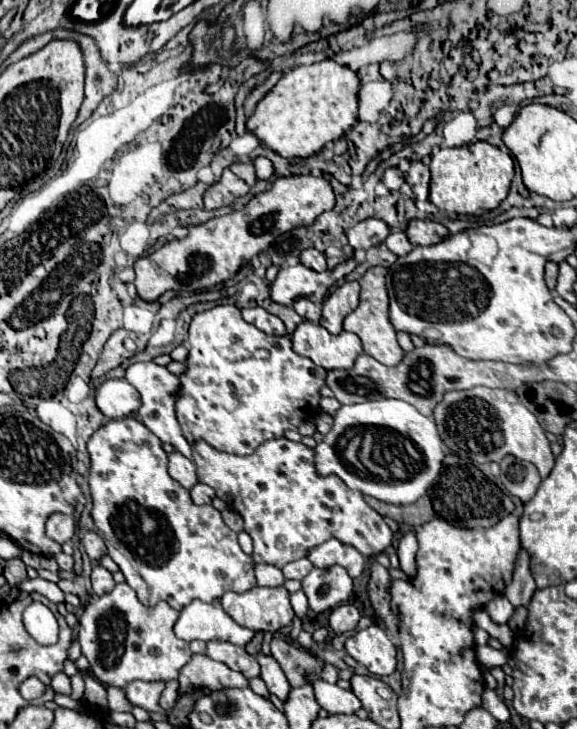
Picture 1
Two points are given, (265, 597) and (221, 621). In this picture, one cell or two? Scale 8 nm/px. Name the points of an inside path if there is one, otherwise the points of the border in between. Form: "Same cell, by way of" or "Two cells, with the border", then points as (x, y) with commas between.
Two cells, with the border (219, 602), (223, 610), (237, 624), (245, 626), (249, 630), (254, 630), (256, 633)

